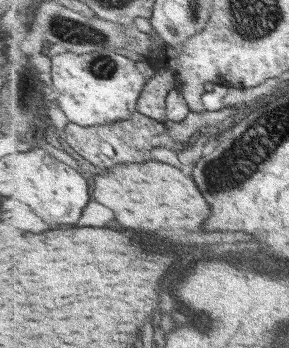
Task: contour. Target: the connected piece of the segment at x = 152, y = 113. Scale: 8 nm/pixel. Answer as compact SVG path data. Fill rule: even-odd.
M163 69L148 81L137 102L137 109L147 117L164 122L167 117L167 98L170 91L178 86L178 79L172 70Z

